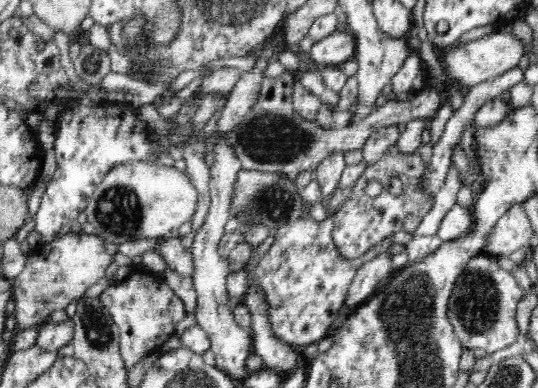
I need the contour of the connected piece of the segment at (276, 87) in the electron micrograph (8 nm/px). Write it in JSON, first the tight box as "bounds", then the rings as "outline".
{"bounds":[224,70,447,183],"outline":[[[285,70],[276,77],[263,77],[255,104],[234,129],[224,134],[224,140],[241,161],[243,170],[280,173],[296,183],[299,173],[315,172],[327,156],[335,152],[361,150],[367,138],[381,128],[419,118],[432,119],[447,95],[441,86],[425,88],[414,92],[406,101],[388,98],[385,104],[375,108],[367,118],[345,128],[321,128],[315,120],[305,120],[295,112],[292,103],[295,76],[296,73]]]}

